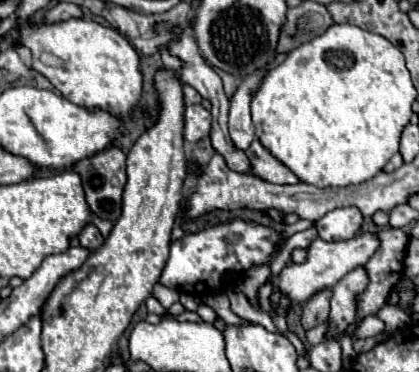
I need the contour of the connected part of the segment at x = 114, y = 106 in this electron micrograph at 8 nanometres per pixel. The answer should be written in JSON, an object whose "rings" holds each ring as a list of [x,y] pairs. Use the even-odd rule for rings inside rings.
{"rings":[[[18,19],[16,29],[20,33],[20,43],[32,53],[32,69],[44,75],[64,99],[86,109],[98,107],[118,117],[128,117],[128,113],[138,105],[142,91],[142,73],[138,69],[140,59],[136,49],[116,29],[86,19],[68,19],[58,23]],[[42,51],[48,51],[60,63],[42,63]]]}

